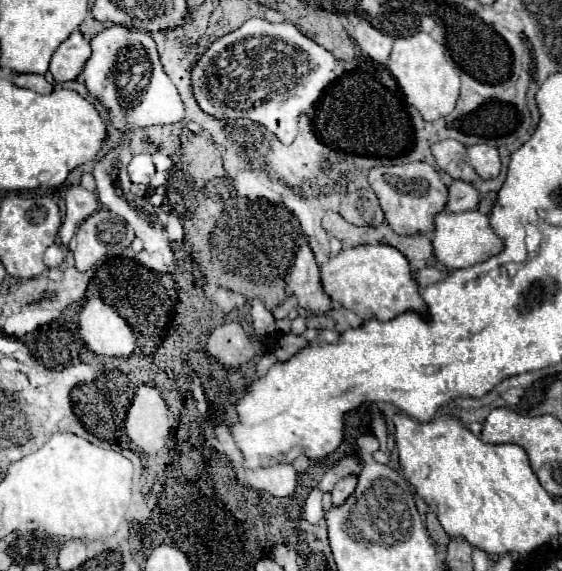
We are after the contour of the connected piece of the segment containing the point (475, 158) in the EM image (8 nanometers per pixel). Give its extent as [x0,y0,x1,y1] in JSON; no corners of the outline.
[468,144,500,180]

